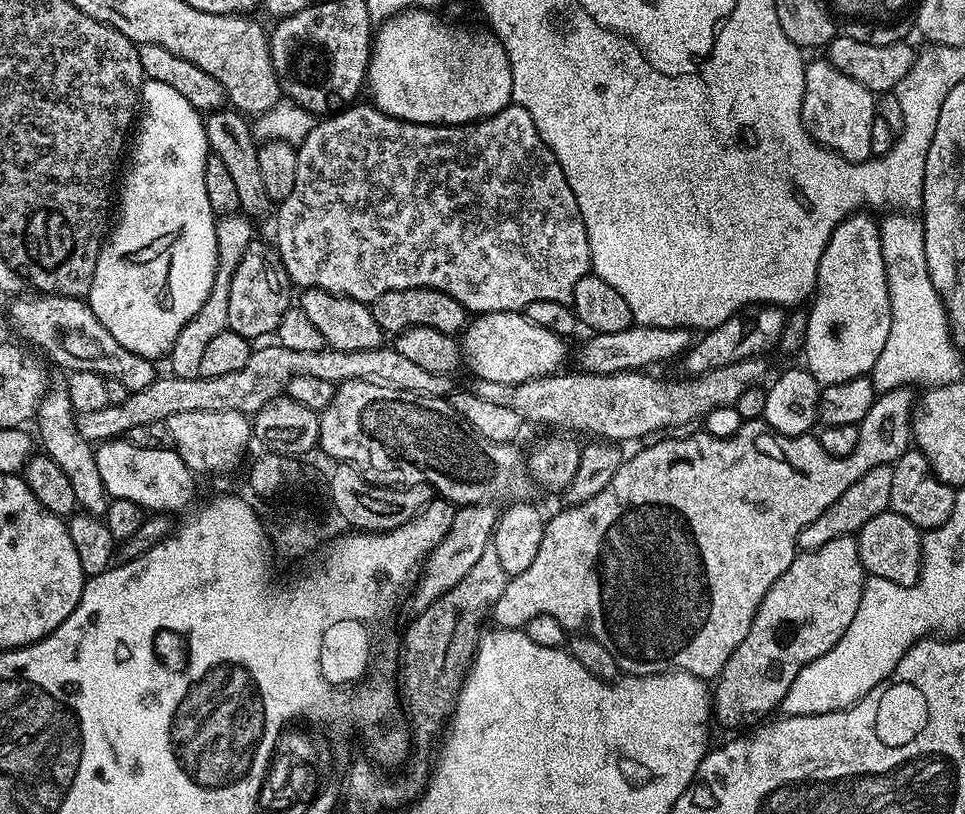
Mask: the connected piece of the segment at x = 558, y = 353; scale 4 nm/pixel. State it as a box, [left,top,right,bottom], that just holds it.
[459,311,568,384]

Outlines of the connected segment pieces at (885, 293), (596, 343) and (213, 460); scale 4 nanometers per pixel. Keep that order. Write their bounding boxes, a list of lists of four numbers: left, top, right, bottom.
[[802,214,890,386],[579,323,694,376],[166,410,254,474]]

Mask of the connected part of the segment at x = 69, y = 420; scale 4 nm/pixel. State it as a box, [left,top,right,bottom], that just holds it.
[35,383,110,518]

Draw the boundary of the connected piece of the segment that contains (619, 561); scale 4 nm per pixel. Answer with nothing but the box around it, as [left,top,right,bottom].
[490,387,914,682]

